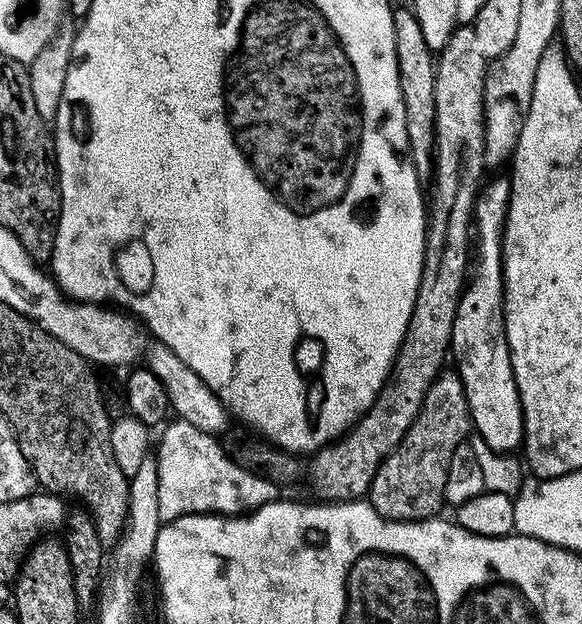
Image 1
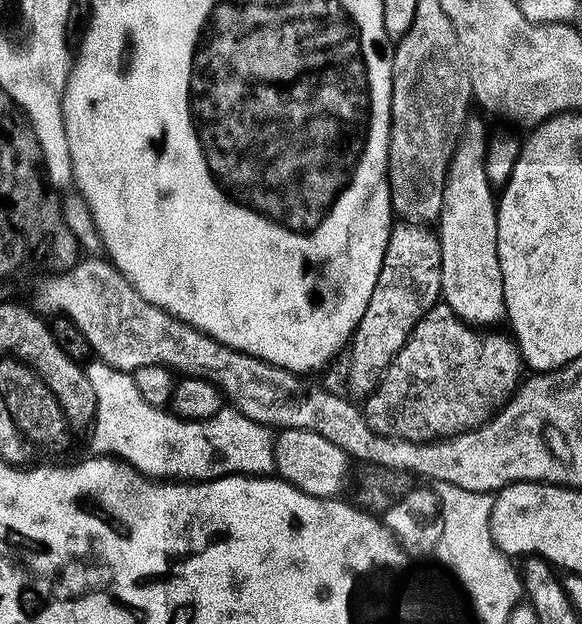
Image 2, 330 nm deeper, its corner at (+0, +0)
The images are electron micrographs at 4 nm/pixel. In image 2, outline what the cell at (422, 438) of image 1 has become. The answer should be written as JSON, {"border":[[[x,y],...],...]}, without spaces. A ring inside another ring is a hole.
{"border":[[[437,302],[418,322],[402,350],[398,350],[380,379],[380,385],[363,401],[362,411],[368,425],[380,436],[431,442],[459,436],[487,424],[516,395],[522,384],[520,371],[526,368],[515,339],[496,331],[500,330],[481,330],[470,325],[458,318],[448,304]]]}

